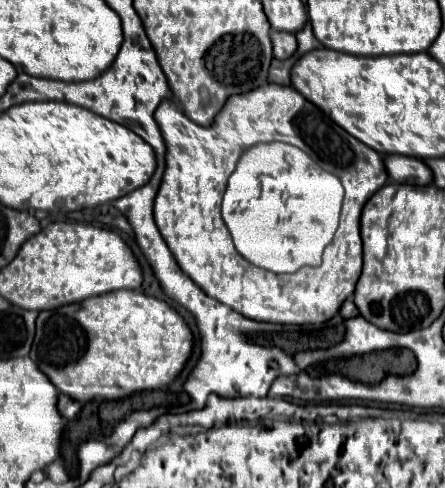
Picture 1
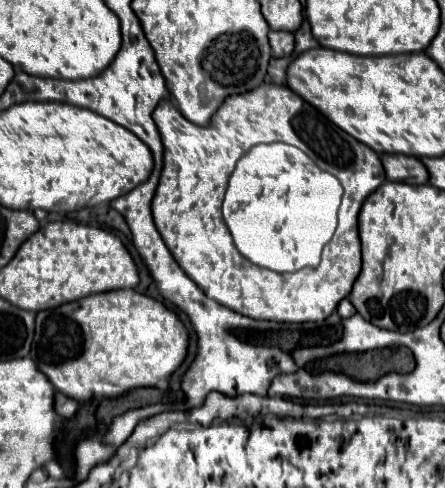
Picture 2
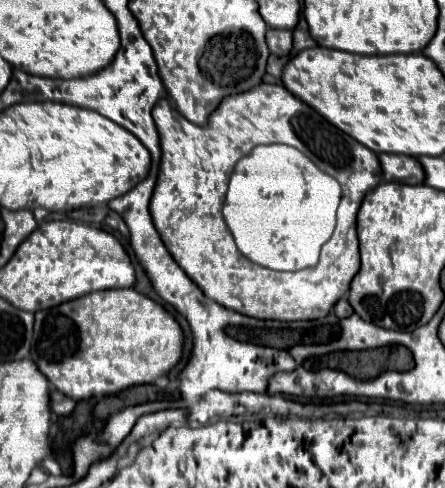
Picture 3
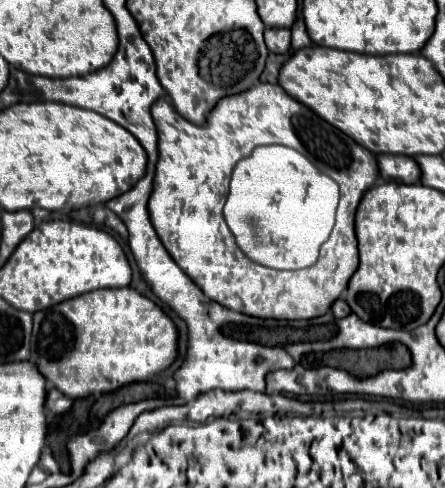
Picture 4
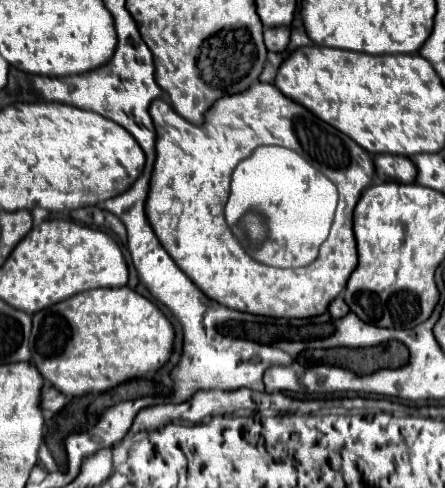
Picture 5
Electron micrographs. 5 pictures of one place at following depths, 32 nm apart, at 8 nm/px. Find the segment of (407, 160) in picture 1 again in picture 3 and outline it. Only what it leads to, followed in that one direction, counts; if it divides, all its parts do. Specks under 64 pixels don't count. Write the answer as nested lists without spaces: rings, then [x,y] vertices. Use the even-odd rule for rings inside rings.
[[[380,154],[382,176],[386,182],[404,182],[404,184],[422,184],[424,170],[420,162],[412,156],[396,156],[396,154]]]

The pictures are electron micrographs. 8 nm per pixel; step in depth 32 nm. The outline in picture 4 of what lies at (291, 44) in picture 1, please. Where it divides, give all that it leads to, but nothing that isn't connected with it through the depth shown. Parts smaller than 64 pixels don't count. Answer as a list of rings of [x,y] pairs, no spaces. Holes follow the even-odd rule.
[[[266,28],[264,40],[270,52],[284,54],[290,48],[290,28]]]

